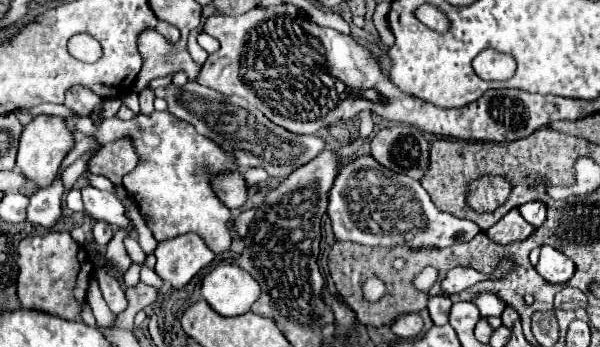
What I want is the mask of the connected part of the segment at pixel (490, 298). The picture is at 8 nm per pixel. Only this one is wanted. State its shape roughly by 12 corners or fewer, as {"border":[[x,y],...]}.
{"border":[[480,293],[474,303],[482,317],[500,317],[504,303],[494,293]]}

